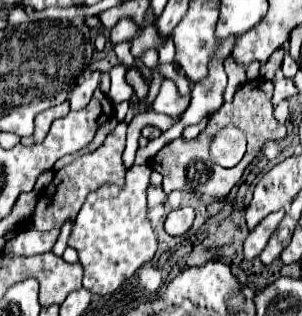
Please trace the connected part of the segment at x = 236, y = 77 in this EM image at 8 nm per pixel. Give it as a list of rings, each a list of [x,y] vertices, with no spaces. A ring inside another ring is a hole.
[[[225,59],[225,71],[229,75],[229,83],[227,83],[225,91],[223,91],[223,101],[229,103],[229,101],[233,101],[233,95],[239,89],[239,85],[245,83],[245,67],[237,65],[231,59]]]

